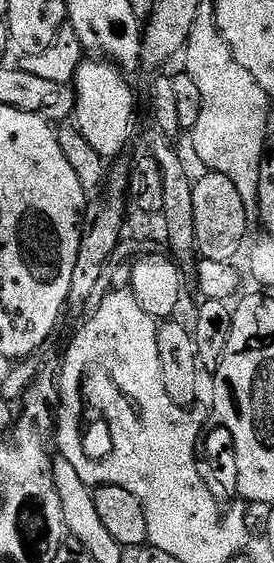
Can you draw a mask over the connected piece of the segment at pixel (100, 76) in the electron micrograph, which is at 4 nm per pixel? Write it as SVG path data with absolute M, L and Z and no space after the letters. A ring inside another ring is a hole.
M84 60L73 81L74 125L104 160L117 157L130 144L135 130L135 94L123 78L126 78L124 71L110 61Z

